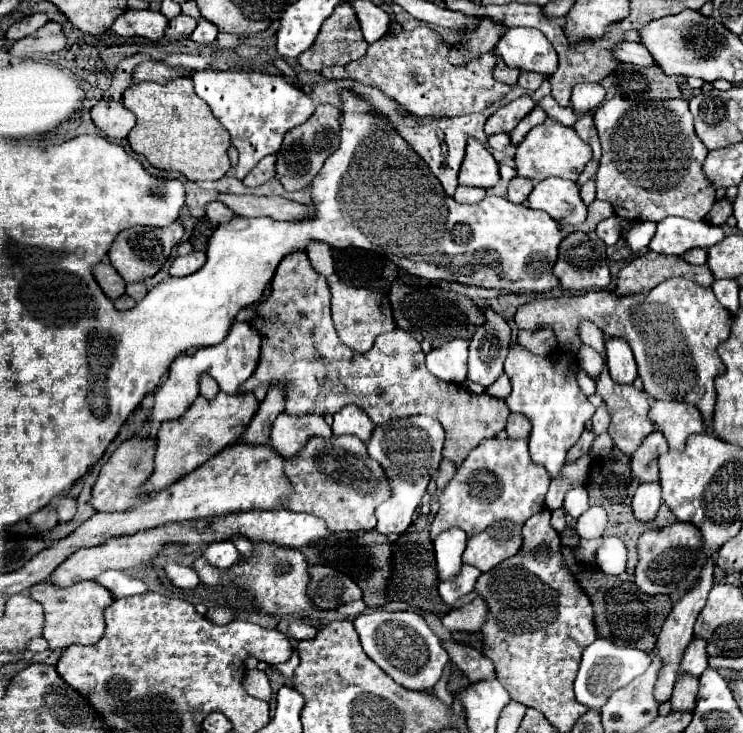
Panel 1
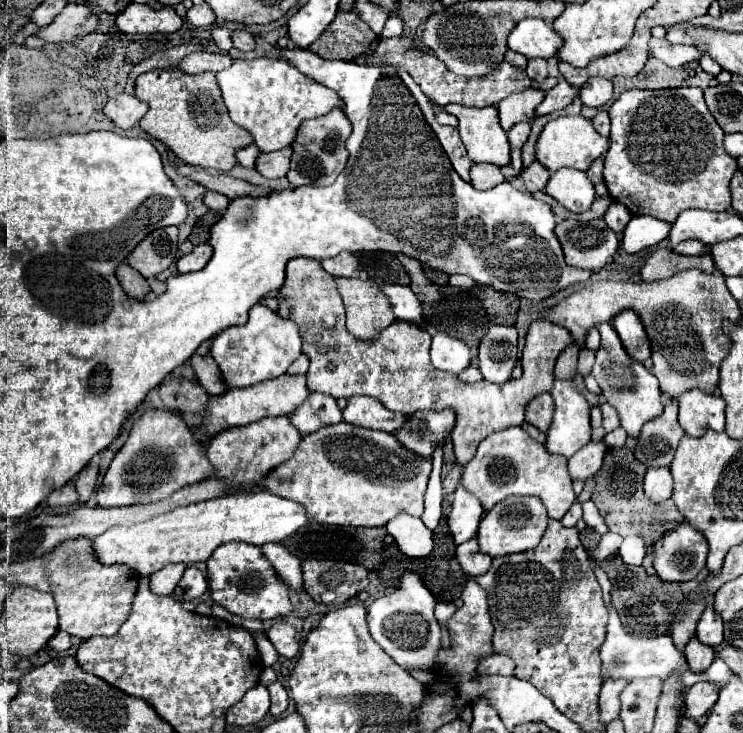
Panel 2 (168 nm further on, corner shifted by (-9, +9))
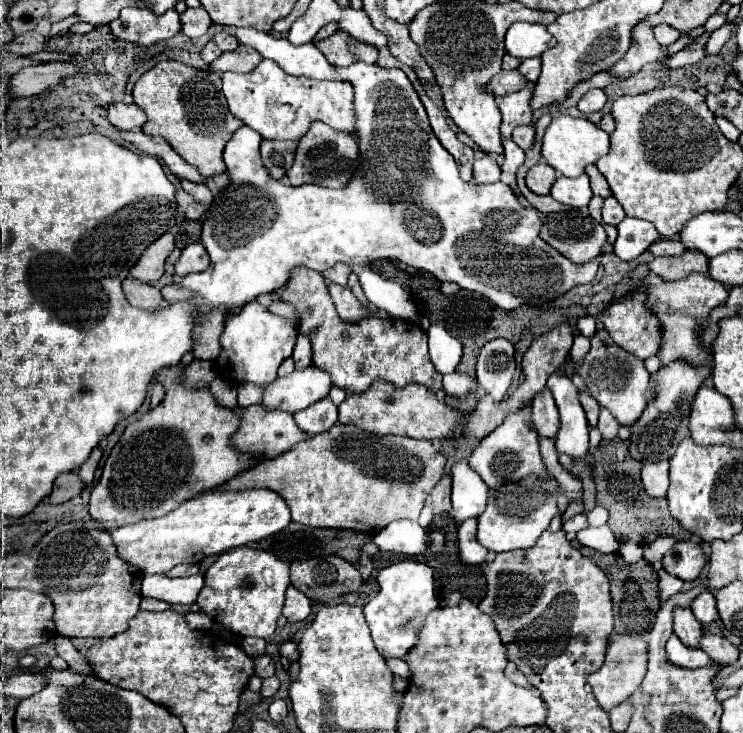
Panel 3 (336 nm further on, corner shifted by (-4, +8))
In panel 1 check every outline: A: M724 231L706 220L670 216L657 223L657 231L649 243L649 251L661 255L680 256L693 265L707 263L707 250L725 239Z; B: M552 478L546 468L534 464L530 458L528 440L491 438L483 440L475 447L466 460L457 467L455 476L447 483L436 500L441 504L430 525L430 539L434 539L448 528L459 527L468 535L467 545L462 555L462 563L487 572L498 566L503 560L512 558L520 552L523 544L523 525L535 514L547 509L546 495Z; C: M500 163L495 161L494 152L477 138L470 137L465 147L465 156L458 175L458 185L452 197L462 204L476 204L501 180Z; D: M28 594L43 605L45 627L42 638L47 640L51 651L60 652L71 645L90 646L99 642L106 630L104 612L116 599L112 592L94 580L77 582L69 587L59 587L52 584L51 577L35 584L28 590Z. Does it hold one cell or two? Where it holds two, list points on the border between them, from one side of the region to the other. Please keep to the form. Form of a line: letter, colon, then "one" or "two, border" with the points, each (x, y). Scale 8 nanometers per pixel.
A: two, border (706, 250), (700, 247), (693, 247), (680, 256)
B: two, border (523, 523), (499, 520), (468, 537)
C: two, border (458, 185), (477, 185), (486, 190)
D: one

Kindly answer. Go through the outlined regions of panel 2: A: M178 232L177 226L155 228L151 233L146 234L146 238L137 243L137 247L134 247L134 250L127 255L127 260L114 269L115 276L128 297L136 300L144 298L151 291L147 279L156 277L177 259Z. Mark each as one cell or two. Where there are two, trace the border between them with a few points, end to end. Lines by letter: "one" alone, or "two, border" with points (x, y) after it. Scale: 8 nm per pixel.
A: two, border (126, 260), (136, 270), (146, 280)

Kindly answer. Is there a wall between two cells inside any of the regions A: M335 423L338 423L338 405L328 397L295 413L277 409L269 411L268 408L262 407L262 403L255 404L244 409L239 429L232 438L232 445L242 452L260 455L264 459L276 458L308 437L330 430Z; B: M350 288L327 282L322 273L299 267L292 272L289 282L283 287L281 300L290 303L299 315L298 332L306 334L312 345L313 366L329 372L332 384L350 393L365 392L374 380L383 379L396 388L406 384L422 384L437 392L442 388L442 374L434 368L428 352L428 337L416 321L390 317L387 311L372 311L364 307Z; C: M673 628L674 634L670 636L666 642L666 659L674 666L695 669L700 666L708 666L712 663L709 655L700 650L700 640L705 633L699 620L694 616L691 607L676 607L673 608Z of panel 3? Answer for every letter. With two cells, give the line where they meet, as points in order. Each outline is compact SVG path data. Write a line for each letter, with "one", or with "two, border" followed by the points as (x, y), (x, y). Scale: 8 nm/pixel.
A: two, border (293, 413), (294, 422), (308, 436)
B: two, border (328, 282), (327, 290), (335, 311), (346, 321), (358, 322), (371, 314), (390, 318)
C: two, border (674, 632), (686, 646), (699, 647)

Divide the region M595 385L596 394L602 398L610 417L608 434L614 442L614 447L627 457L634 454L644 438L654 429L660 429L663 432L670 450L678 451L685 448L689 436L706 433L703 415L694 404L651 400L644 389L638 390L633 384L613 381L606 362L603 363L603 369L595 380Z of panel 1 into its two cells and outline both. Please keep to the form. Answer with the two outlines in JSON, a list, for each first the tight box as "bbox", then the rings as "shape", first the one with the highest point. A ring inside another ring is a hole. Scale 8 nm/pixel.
[{"bbox":[595,362,654,457],"shape":[[[606,362],[603,363],[603,369],[595,380],[595,385],[596,394],[602,398],[610,417],[608,434],[614,442],[614,447],[627,457],[631,457],[644,438],[654,430],[654,424],[649,419],[652,406],[650,396],[644,389],[638,390],[633,384],[621,384],[613,381]]]},{"bbox":[649,400,706,451],"shape":[[[654,400],[651,403],[649,419],[654,429],[663,432],[670,450],[682,451],[689,436],[706,433],[703,415],[694,404]]]}]

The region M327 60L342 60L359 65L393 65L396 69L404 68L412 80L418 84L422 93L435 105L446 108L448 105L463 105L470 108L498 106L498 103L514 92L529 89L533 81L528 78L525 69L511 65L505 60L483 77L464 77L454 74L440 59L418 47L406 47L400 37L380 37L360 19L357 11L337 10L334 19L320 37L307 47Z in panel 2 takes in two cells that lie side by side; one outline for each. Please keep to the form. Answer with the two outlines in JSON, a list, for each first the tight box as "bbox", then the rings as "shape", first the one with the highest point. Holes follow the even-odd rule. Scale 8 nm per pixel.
[{"bbox":[307,8,380,62],"shape":[[[354,8],[348,11],[339,9],[332,23],[326,27],[325,31],[320,34],[320,37],[309,45],[307,49],[327,60],[353,62],[355,57],[371,54],[378,46],[379,38],[380,36],[376,35],[367,23],[360,19],[360,15]]]},{"bbox":[353,37,533,108],"shape":[[[380,37],[378,46],[369,55],[355,57],[353,63],[359,65],[393,65],[396,69],[404,68],[412,80],[418,84],[422,93],[435,105],[446,108],[448,105],[463,105],[470,108],[498,106],[498,103],[514,92],[529,89],[533,81],[528,78],[525,69],[511,65],[505,60],[483,77],[464,77],[454,74],[440,59],[418,47],[406,47],[400,37]]]}]

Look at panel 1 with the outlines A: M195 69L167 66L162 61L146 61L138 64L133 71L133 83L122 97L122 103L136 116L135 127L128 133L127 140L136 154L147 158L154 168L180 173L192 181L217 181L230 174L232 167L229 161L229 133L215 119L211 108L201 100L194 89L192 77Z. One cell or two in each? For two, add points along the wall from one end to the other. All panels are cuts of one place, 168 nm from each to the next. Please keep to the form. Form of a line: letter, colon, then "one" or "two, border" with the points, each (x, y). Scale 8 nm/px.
A: two, border (191, 77), (176, 77), (167, 83), (151, 80), (133, 83)

